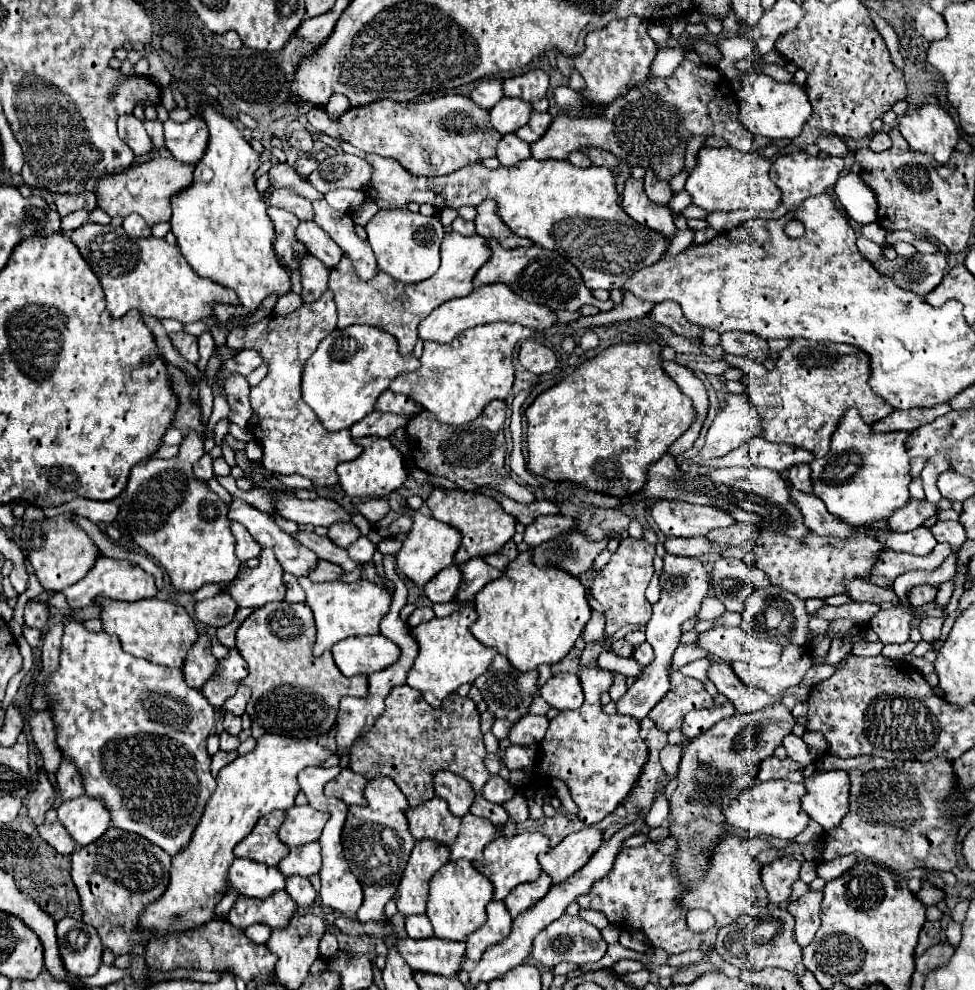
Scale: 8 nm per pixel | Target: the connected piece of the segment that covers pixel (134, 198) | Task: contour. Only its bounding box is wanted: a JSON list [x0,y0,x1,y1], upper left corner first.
[97,159,195,225]

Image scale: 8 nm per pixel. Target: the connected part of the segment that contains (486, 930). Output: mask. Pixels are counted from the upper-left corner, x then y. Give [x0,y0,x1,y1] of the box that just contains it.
[467,901,511,963]

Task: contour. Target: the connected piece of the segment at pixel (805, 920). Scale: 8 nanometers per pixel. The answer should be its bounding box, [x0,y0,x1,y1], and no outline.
[787,891,821,945]

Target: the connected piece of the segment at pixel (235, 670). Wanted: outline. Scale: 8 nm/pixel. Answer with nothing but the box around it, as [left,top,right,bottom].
[201,649,247,709]

